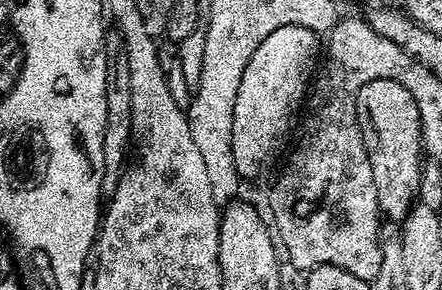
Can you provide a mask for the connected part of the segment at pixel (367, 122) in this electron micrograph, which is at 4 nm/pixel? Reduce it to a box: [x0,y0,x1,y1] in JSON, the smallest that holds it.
[354,78,424,221]

